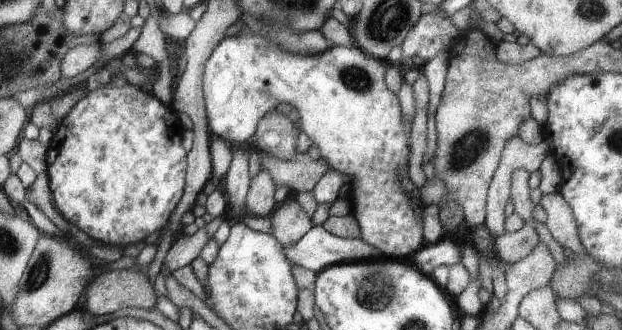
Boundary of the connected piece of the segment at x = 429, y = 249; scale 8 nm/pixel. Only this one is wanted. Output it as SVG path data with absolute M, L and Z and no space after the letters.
M444 235L434 245L424 245L417 253L412 254L408 259L414 263L414 267L424 275L432 276L433 270L440 266L454 265L461 263L462 245L456 243L450 236Z

